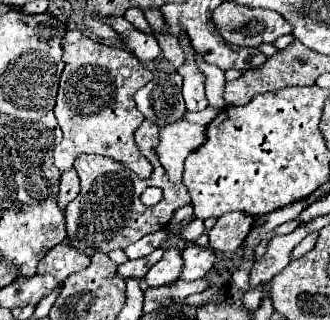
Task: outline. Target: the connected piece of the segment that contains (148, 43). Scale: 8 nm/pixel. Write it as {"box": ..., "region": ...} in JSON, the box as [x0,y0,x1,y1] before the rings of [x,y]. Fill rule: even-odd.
{"box":[115,18,161,60],"region":[[[125,18],[123,20],[115,20],[115,30],[123,32],[123,36],[127,36],[125,44],[129,50],[135,52],[135,56],[139,60],[155,60],[161,54],[161,48],[157,44],[157,38],[153,34],[143,34],[139,30],[135,30]]]}

